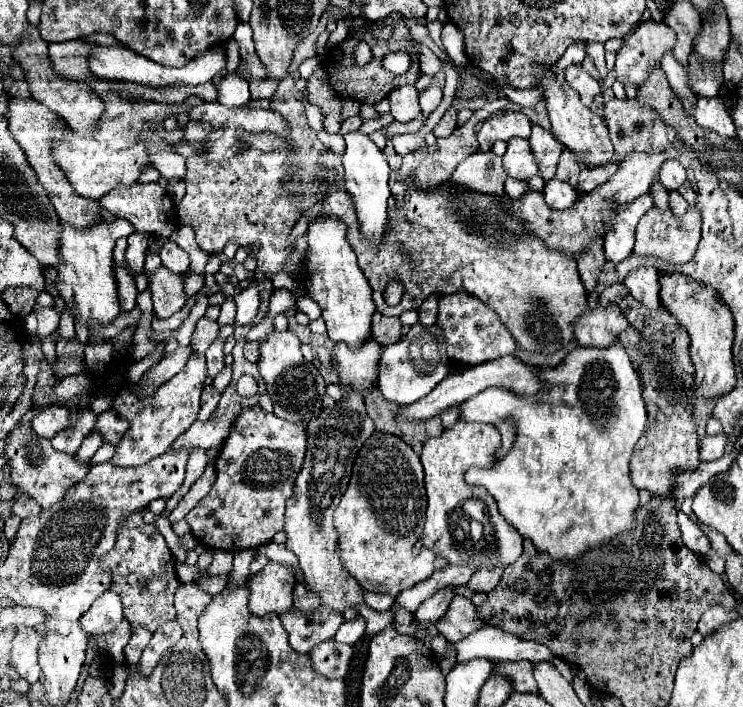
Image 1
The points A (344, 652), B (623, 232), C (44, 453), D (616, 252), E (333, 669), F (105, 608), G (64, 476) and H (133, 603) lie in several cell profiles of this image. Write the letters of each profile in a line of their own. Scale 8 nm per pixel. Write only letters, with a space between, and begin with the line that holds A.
A E
B D
C G
F
H

